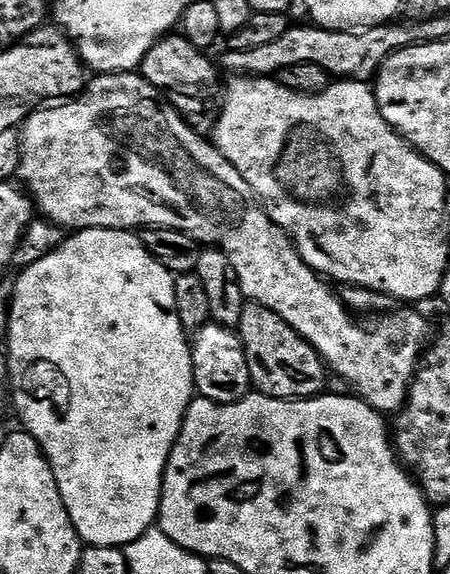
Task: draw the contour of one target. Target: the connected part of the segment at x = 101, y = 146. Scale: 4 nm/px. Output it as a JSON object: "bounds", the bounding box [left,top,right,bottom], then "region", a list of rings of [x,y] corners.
{"bounds":[16,73,431,413],"region":[[[122,73],[119,75],[97,75],[88,80],[85,90],[80,95],[68,101],[58,102],[56,105],[45,105],[34,110],[33,114],[25,120],[20,128],[21,163],[18,165],[16,174],[20,186],[32,199],[34,208],[50,223],[56,223],[58,227],[66,229],[86,231],[92,227],[98,227],[112,231],[133,231],[147,227],[170,227],[176,231],[186,231],[191,238],[196,239],[202,245],[218,247],[223,253],[227,253],[227,257],[231,257],[231,265],[235,265],[239,285],[243,289],[248,302],[257,303],[260,307],[271,309],[271,313],[283,317],[283,321],[287,321],[287,325],[291,325],[291,329],[295,329],[295,333],[299,333],[317,350],[317,354],[321,356],[326,368],[332,374],[334,371],[339,378],[346,379],[354,387],[352,390],[365,402],[370,403],[375,410],[382,413],[400,411],[405,405],[405,398],[409,396],[409,385],[413,382],[413,376],[417,373],[419,360],[431,339],[428,321],[417,312],[417,309],[394,310],[392,313],[385,313],[380,317],[355,317],[354,312],[341,302],[340,294],[336,290],[333,292],[332,289],[334,290],[334,288],[301,260],[297,246],[286,235],[285,230],[269,220],[269,215],[265,212],[264,206],[253,194],[253,191],[247,185],[247,181],[243,181],[239,169],[235,169],[235,165],[231,165],[231,161],[224,159],[221,152],[204,134],[198,133],[190,124],[189,128],[185,124],[184,117],[168,101],[170,102],[163,92],[155,85],[148,83],[140,73]]]}

